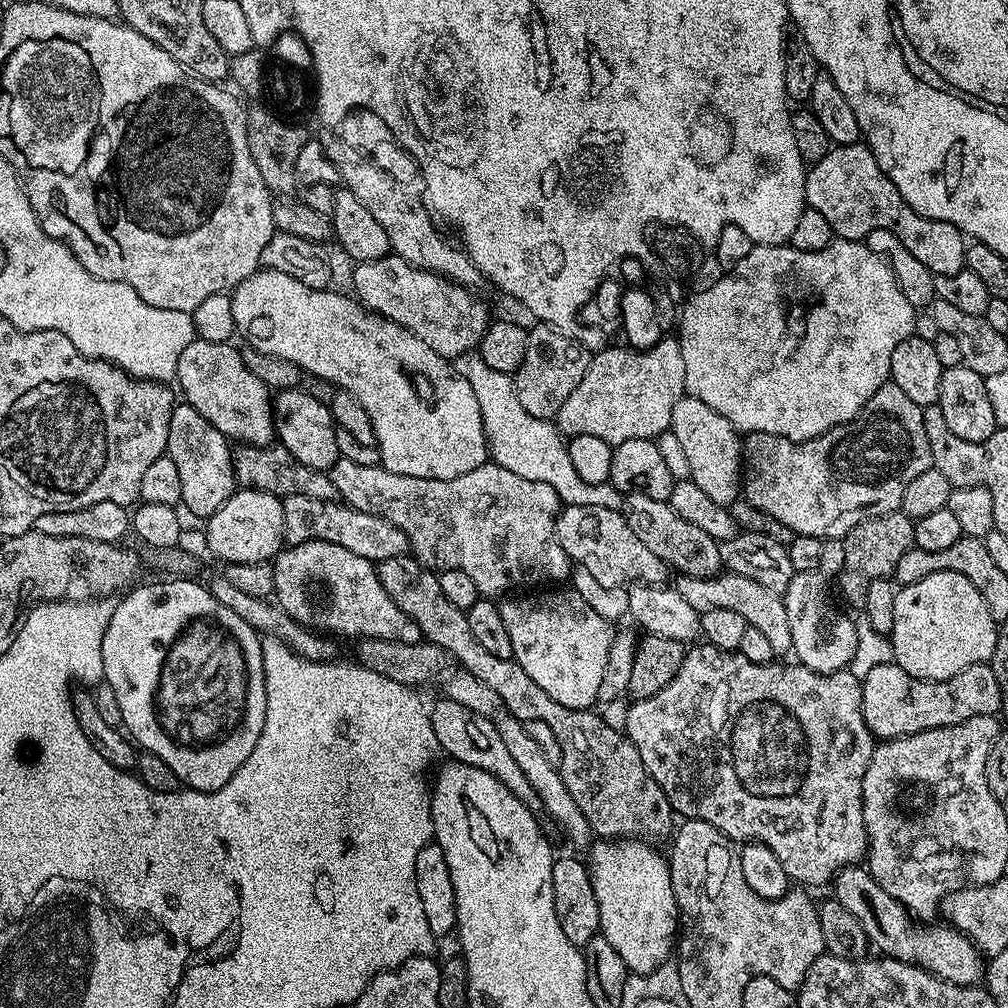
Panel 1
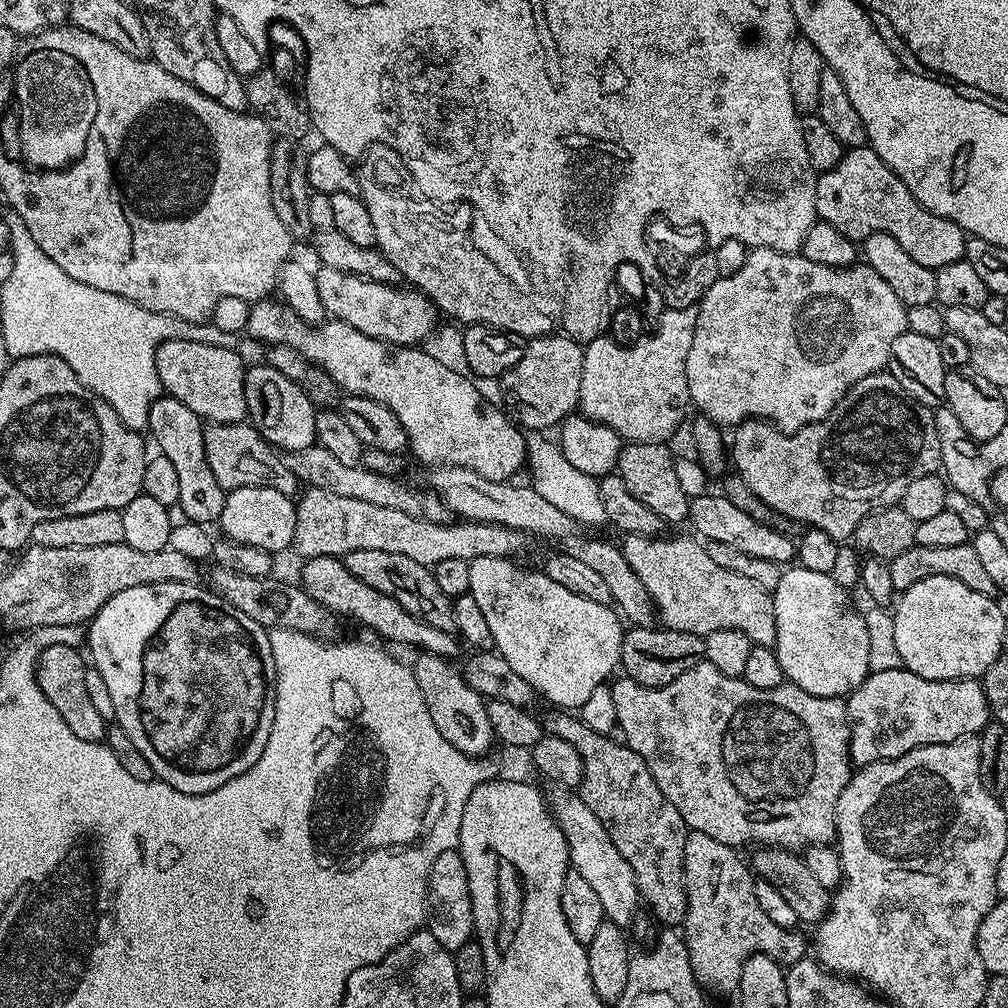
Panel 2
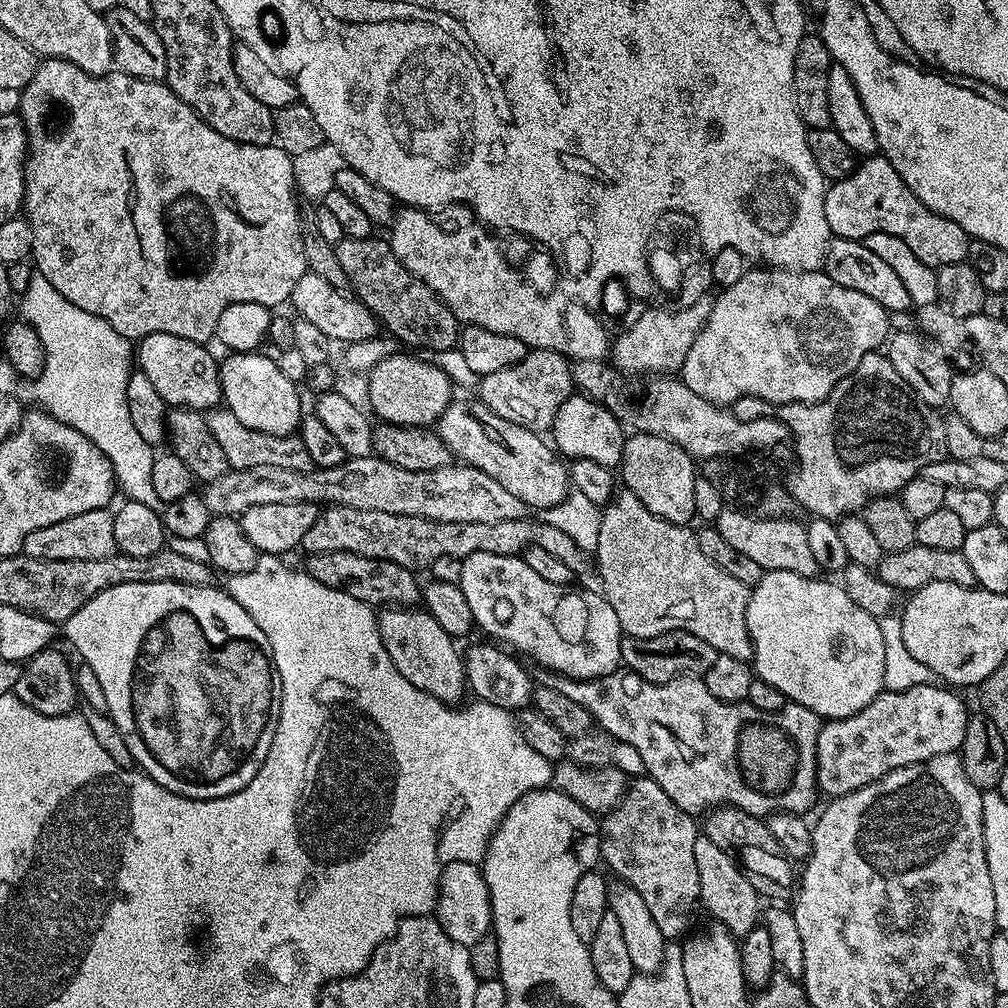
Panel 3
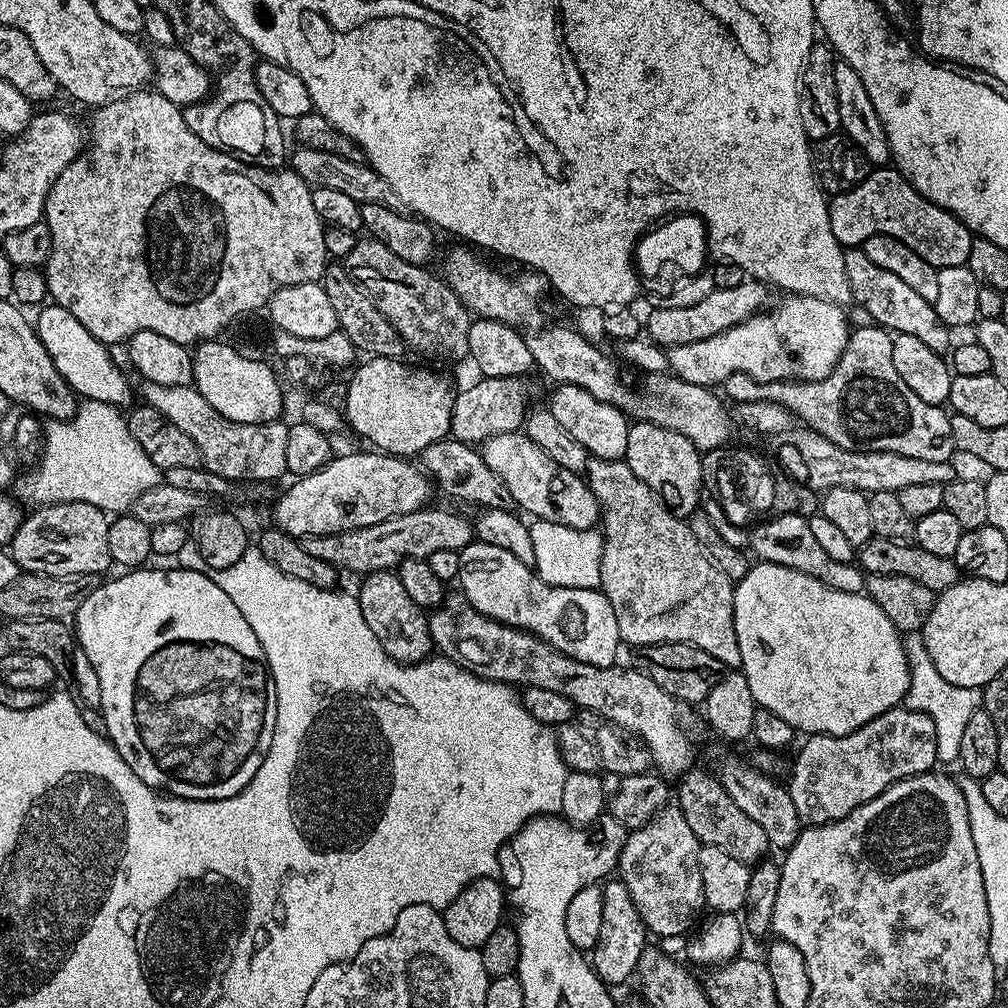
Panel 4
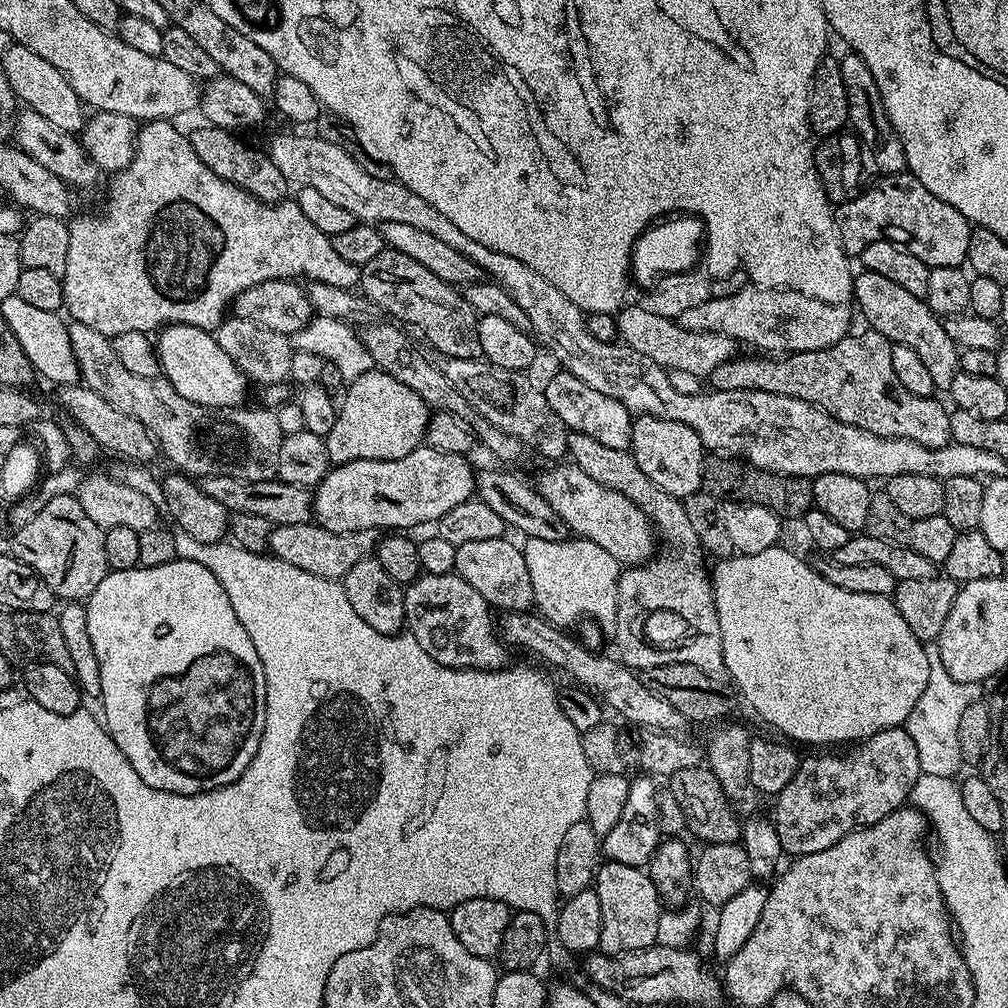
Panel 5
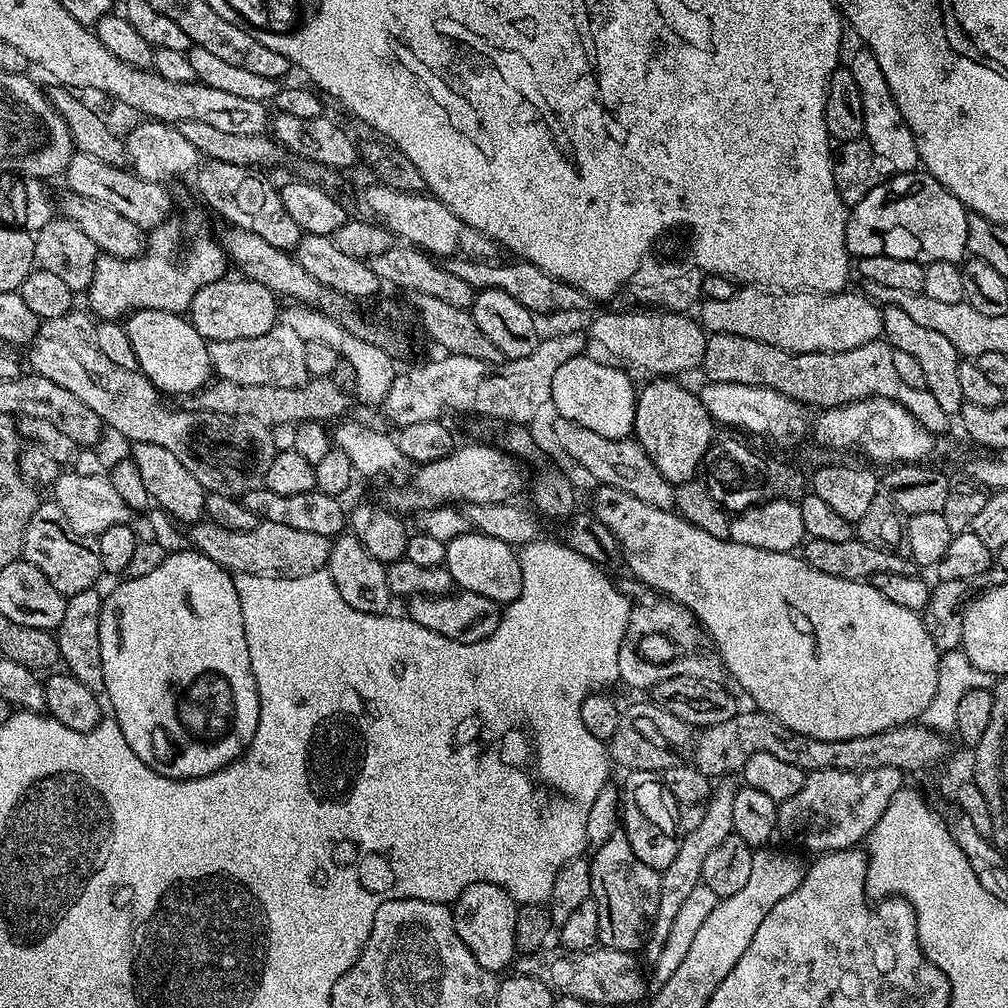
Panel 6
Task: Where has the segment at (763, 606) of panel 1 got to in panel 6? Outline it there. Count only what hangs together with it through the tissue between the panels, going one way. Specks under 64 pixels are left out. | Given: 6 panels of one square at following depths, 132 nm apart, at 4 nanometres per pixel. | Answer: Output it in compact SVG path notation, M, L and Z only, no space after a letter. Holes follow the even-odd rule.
M559 418L553 419L552 436L556 444L577 464L585 468L596 479L597 485L609 484L618 490L626 490L626 494L634 494L634 498L642 498L642 502L650 502L655 508L675 509L676 489L650 462L646 450L634 438L615 440L602 438L602 434L594 434L594 430L586 430L586 426L578 426L578 422L570 422ZM652 598L645 604L636 604L631 614L628 615L628 625L624 631L624 641L618 650L618 674L619 683L629 684L632 688L652 689L655 684L662 682L666 678L675 676L693 676L703 680L721 679L725 675L726 669L720 661L720 654L716 651L715 644L712 643L700 621L695 614L684 604L679 604L676 600L667 598Z

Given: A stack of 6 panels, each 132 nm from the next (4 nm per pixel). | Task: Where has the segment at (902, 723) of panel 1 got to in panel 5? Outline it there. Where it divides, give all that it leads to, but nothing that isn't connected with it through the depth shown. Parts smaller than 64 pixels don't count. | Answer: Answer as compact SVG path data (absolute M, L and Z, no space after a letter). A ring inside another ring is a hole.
M907 727L887 728L870 739L857 743L853 748L856 749L845 756L805 755L794 778L790 778L780 795L775 797L774 823L785 857L818 854L818 850L834 846L834 842L846 838L846 834L850 834L855 828L865 828L868 824L886 818L886 814L905 807L906 801L911 797L912 787L921 776L918 746L914 744L914 738L910 738Z

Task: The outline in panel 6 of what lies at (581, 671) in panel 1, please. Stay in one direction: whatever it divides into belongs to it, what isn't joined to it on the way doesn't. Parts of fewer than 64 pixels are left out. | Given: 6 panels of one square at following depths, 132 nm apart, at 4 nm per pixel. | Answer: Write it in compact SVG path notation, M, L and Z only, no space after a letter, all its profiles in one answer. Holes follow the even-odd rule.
M469 530L447 545L443 567L452 575L452 583L457 589L482 594L495 604L507 606L520 596L522 590L522 566L517 549L498 538L484 536Z

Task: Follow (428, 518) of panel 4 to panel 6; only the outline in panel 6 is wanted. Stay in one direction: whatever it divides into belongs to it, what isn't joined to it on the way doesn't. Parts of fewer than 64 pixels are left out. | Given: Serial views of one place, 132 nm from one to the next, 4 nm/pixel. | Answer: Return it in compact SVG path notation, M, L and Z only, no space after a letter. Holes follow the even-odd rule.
M262 520L254 530L226 530L217 524L201 522L191 525L190 544L206 558L218 562L229 572L245 572L255 576L281 576L298 578L321 571L328 563L332 540L322 534L310 534L310 530L294 530L282 526L282 522Z

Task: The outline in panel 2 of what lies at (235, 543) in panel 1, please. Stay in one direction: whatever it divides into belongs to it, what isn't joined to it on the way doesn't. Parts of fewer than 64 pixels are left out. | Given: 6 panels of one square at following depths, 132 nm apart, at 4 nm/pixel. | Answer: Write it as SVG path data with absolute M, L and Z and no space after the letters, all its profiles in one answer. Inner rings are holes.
M246 486L227 493L218 521L218 528L224 531L221 533L227 539L242 542L246 546L258 546L258 550L273 554L279 554L283 548L292 548L295 525L296 506L293 497L278 490L270 490L266 486Z

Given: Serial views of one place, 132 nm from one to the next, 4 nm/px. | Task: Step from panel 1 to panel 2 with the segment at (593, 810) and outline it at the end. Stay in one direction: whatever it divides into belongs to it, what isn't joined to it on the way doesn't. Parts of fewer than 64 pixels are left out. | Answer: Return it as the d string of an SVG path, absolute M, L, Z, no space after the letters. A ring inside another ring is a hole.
M354 550L347 552L342 559L346 570L350 570L354 578L366 582L366 586L374 586L374 590L382 594L393 596L398 606L414 614L414 618L438 630L457 631L452 609L453 597L442 594L438 582L434 582L429 565L414 562L414 558L406 558L403 554L390 554L390 550ZM564 710L553 711L553 716L546 720L549 733L574 746L584 763L584 777L578 789L578 795L584 799L586 806L598 814L602 826L606 826L606 834L610 834L610 842L618 846L618 854L630 862L630 870L634 870L636 881L640 887L643 903L652 910L653 914L664 923L664 926L680 926L684 923L686 914L686 882L684 881L684 851L686 838L690 831L684 823L682 814L674 810L674 806L658 790L646 762L633 748L611 735L603 736L580 720L579 715L569 714Z

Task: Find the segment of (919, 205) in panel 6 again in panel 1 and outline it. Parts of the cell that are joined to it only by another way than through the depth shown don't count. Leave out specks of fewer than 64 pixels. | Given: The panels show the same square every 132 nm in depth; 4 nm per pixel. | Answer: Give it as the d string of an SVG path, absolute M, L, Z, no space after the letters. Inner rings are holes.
M863 142L833 146L828 149L826 158L811 165L804 177L804 199L807 207L825 216L839 239L863 241L870 230L891 228L906 245L906 250L910 250L910 254L914 254L914 258L924 263L926 270L936 277L965 271L968 244L964 233L950 222L919 216L904 201L902 194L898 194L894 182L886 178L876 156Z

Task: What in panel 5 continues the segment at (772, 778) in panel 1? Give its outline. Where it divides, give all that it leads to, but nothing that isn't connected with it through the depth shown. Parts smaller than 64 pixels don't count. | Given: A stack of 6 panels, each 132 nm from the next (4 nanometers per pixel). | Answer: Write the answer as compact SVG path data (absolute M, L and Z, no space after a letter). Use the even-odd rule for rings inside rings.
M451 572L421 574L413 584L404 588L404 605L407 635L413 636L418 646L422 646L422 650L442 666L494 672L509 663L509 649L500 639L494 616L492 620L492 605L461 576Z

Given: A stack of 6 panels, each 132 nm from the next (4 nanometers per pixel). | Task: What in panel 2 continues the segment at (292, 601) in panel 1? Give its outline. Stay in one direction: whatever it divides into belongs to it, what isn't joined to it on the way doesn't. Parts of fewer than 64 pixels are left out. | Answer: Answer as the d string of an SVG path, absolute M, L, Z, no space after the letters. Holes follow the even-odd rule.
M319 556L313 560L304 560L302 566L304 569L300 572L301 581L299 580L299 583L304 591L310 594L310 598L314 598L314 602L318 602L337 617L345 616L348 620L357 620L362 627L377 632L384 640L389 640L389 642L384 641L389 645L409 644L410 647L416 648L415 650L433 652L434 655L442 656L449 662L457 659L455 656L459 654L460 648L462 649L462 644L456 632L438 630L434 626L414 618L414 614L410 614L406 610L402 610L402 606L398 606L398 602L393 596L382 594L378 590L374 590L374 586L366 586L366 582L354 578L354 574L350 574L350 570L346 570L341 557Z

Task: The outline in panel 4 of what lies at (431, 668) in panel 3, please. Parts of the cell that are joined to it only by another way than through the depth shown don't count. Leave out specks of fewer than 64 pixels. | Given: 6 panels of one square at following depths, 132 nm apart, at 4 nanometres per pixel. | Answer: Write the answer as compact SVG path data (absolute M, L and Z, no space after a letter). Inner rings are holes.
M395 571L370 572L363 580L364 585L358 591L362 618L366 618L366 626L374 630L374 638L382 642L382 650L386 650L391 660L403 665L429 659L433 655L434 645L428 629L428 616L408 597Z

